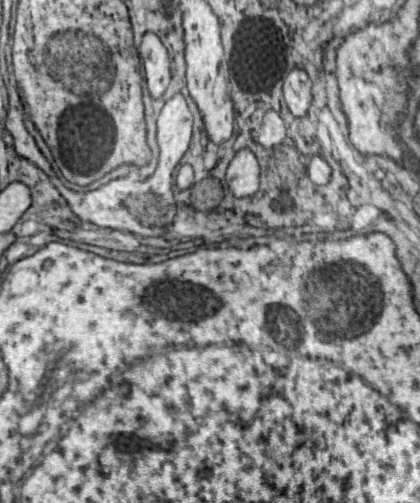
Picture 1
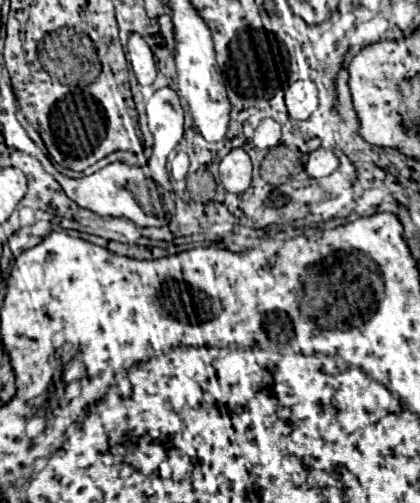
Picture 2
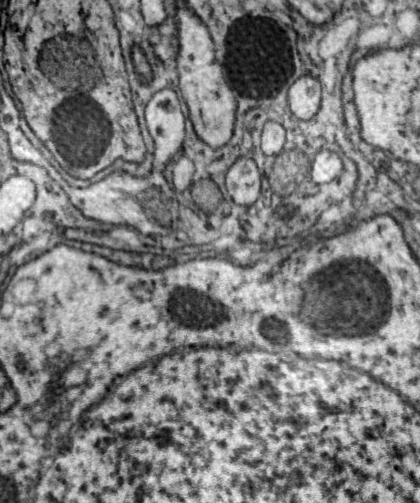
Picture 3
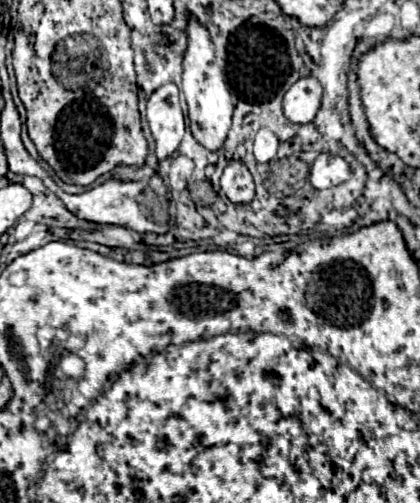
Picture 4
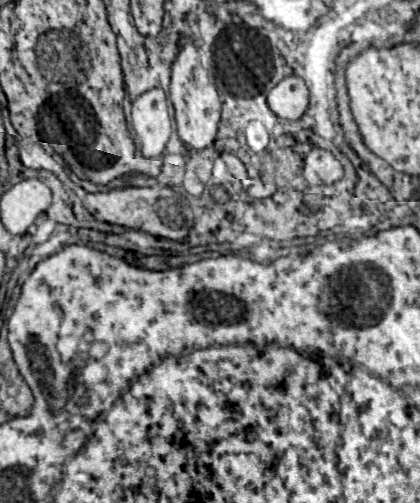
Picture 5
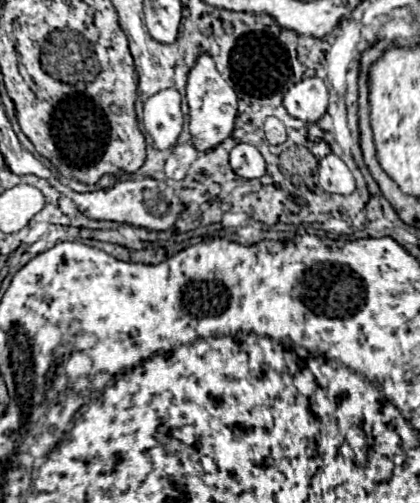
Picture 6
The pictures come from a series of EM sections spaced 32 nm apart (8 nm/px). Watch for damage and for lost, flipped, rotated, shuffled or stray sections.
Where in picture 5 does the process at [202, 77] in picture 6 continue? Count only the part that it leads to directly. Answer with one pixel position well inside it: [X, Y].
[199, 110]

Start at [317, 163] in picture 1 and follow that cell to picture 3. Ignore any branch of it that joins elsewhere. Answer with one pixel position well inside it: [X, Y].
[327, 167]

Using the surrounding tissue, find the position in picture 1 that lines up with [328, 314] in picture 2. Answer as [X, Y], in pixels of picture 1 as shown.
[330, 319]

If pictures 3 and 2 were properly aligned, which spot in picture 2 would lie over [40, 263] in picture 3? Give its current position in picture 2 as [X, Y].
[42, 251]

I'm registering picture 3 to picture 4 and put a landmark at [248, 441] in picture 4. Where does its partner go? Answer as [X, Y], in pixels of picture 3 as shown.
[244, 445]

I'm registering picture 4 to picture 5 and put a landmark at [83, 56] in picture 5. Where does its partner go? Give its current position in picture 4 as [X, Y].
[100, 58]

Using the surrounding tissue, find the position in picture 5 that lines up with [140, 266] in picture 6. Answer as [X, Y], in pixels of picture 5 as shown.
[150, 274]

